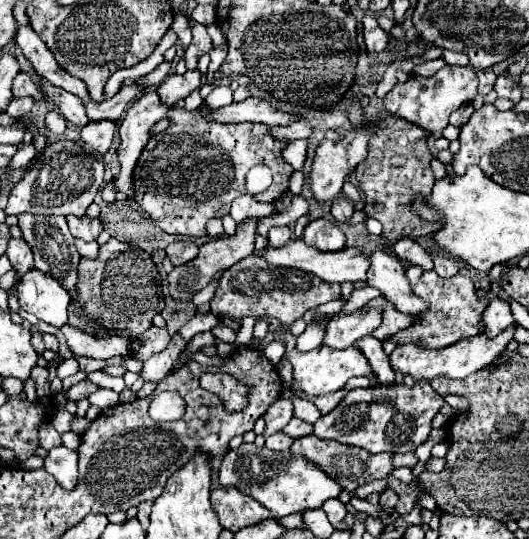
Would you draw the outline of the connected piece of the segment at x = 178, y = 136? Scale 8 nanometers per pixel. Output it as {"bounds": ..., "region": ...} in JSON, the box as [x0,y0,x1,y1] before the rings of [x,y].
{"bounds":[133,109,293,237],"region":[[[177,109],[177,117],[171,117],[171,125],[149,139],[145,149],[141,151],[141,157],[133,171],[133,189],[135,199],[141,207],[147,207],[147,213],[153,217],[153,221],[165,231],[173,235],[187,235],[187,237],[203,237],[205,235],[205,223],[211,217],[225,217],[229,213],[231,201],[239,195],[245,195],[245,175],[255,165],[267,165],[273,171],[273,185],[263,191],[255,193],[253,197],[257,201],[273,201],[279,195],[287,191],[289,175],[293,167],[285,163],[281,157],[281,149],[285,143],[279,143],[271,137],[267,125],[257,123],[237,123],[237,125],[221,125],[215,121],[207,121],[199,115],[199,111],[183,111]]]}

